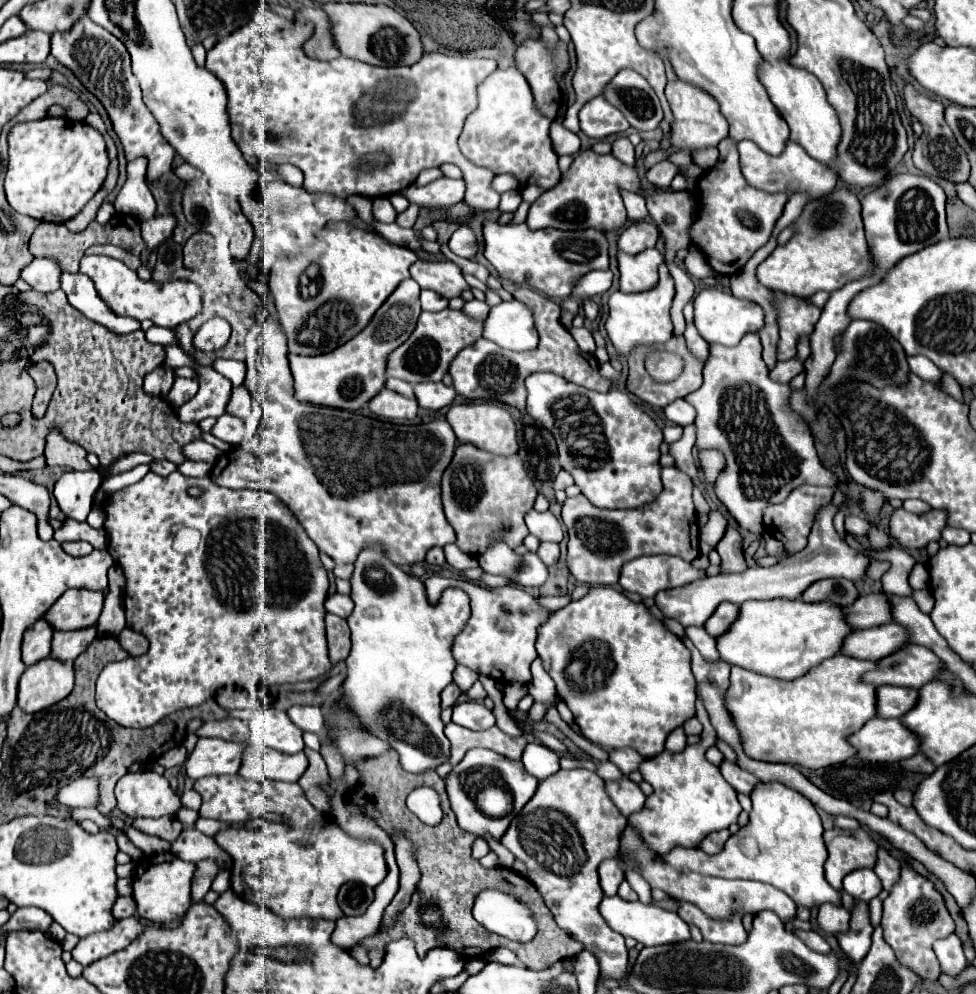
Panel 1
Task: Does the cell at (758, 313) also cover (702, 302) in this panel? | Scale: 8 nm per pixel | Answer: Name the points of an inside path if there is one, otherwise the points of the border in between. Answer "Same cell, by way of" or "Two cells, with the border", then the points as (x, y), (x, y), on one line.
Same cell, by way of (722, 320)

